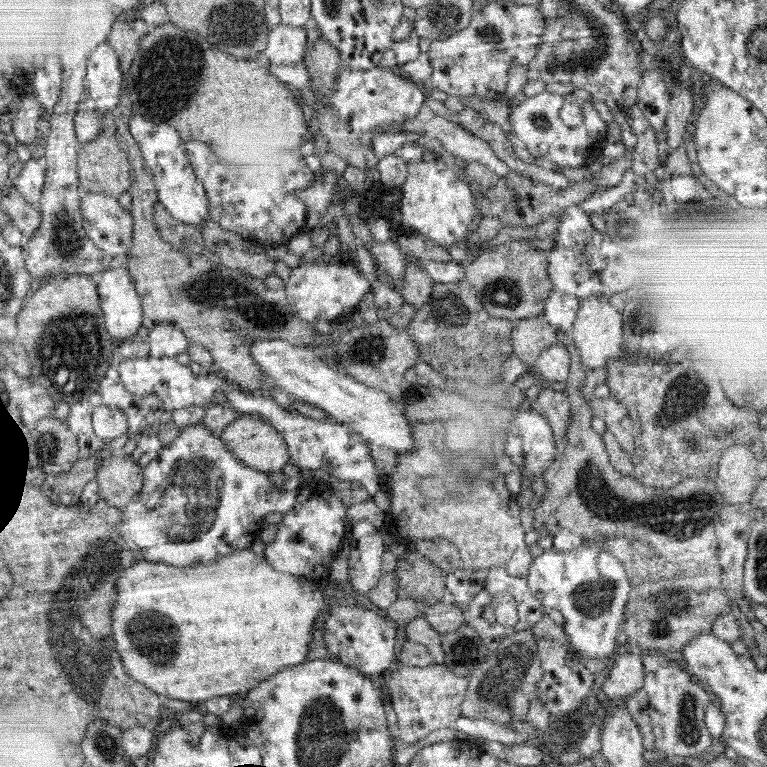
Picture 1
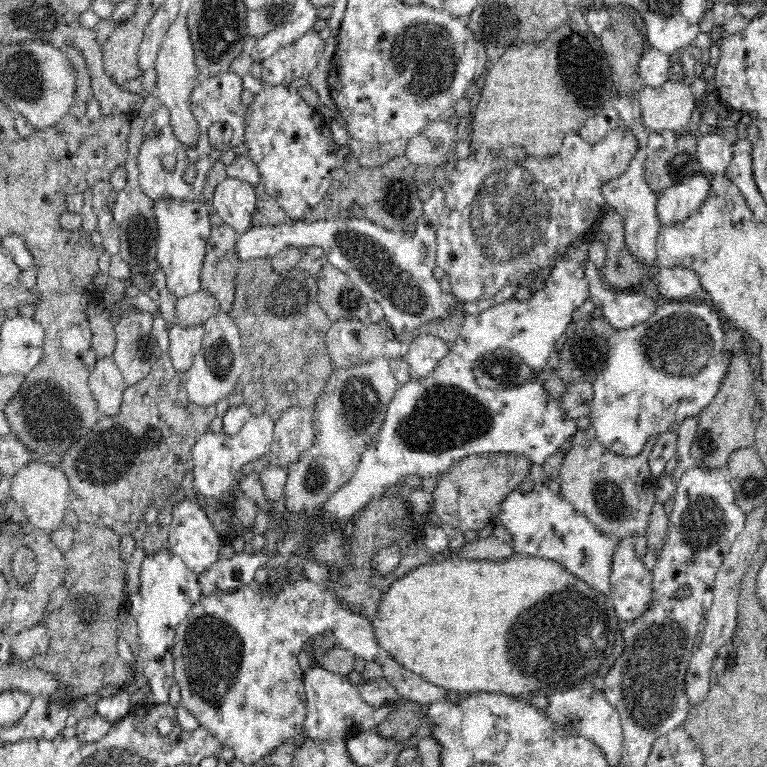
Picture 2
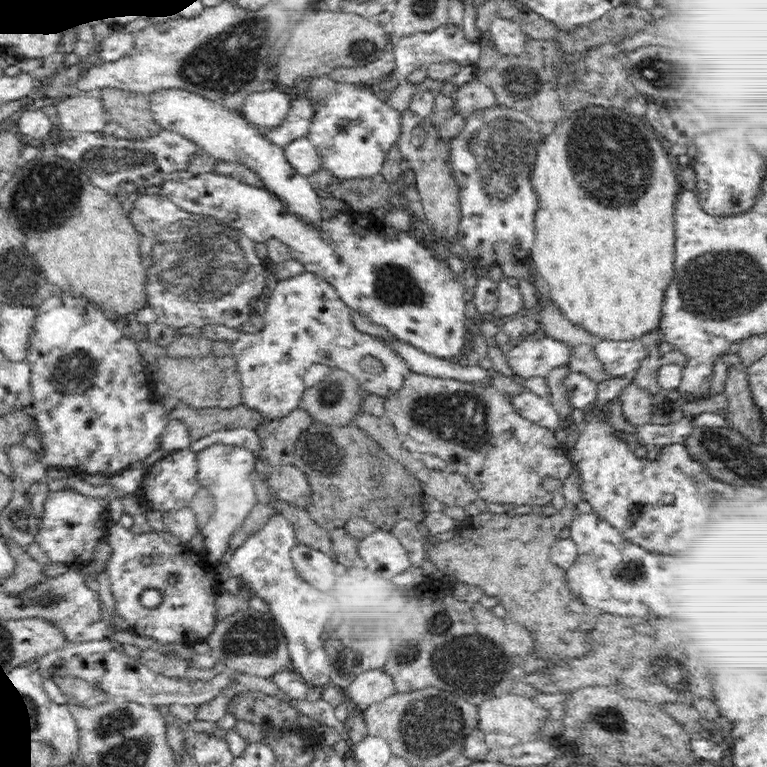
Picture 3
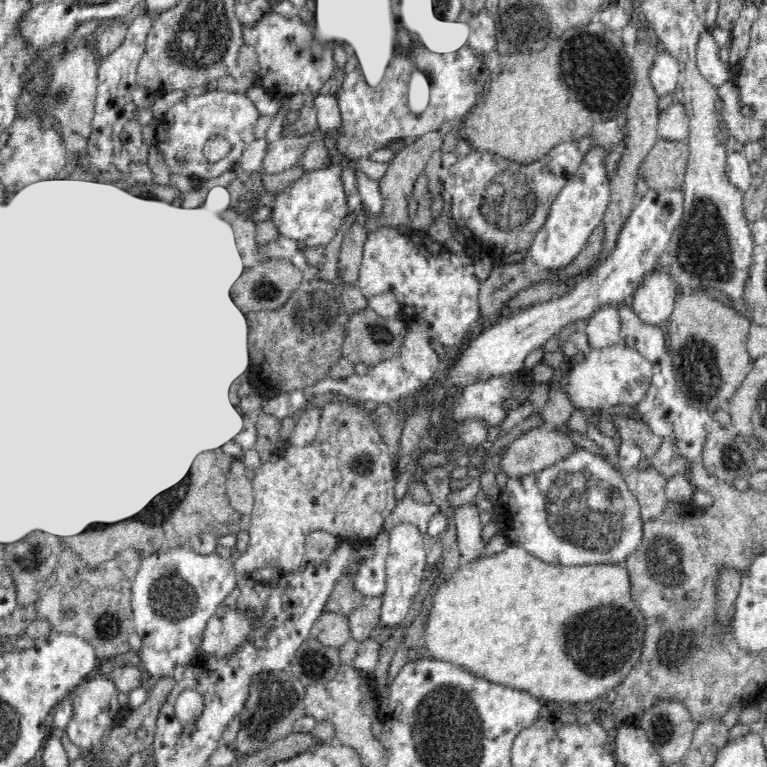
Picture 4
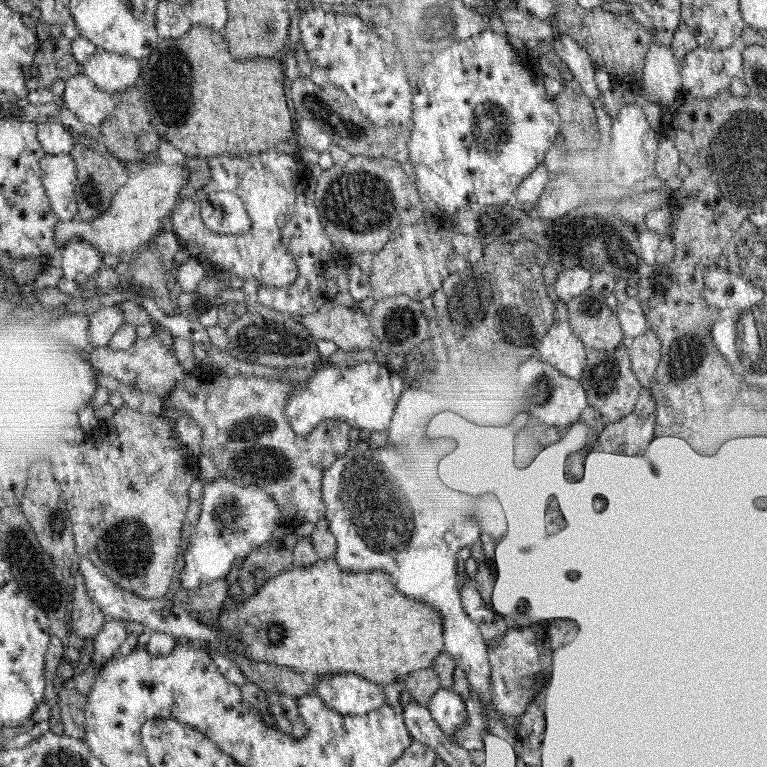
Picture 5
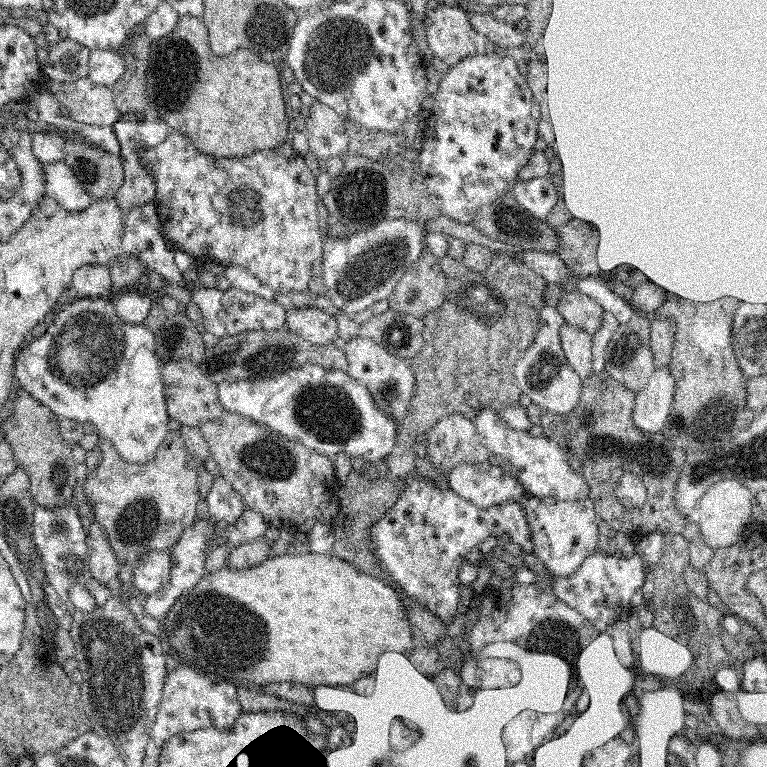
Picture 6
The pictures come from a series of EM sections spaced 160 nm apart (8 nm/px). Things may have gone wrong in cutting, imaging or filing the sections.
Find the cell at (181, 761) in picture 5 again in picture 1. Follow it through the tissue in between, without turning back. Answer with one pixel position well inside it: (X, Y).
(324, 740)

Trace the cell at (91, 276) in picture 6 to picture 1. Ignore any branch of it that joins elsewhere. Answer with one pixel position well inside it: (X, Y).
(122, 310)

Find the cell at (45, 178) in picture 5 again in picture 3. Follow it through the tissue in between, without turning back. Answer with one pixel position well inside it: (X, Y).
(226, 138)

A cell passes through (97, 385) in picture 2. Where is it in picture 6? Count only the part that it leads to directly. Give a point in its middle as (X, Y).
(652, 405)

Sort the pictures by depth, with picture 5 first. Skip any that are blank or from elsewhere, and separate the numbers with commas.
5, 6, 2, 3, 4, 1

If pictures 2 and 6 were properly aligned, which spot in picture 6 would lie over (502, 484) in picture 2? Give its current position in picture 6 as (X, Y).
(262, 479)

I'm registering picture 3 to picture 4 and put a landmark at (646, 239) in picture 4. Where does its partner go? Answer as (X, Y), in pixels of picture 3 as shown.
(212, 127)

